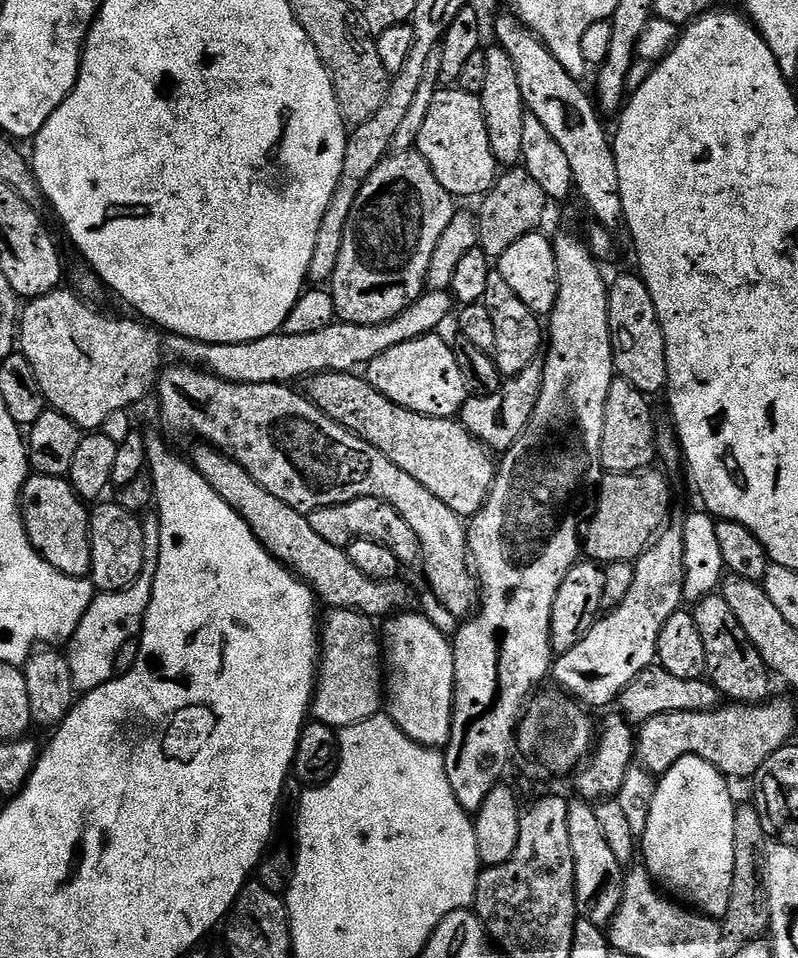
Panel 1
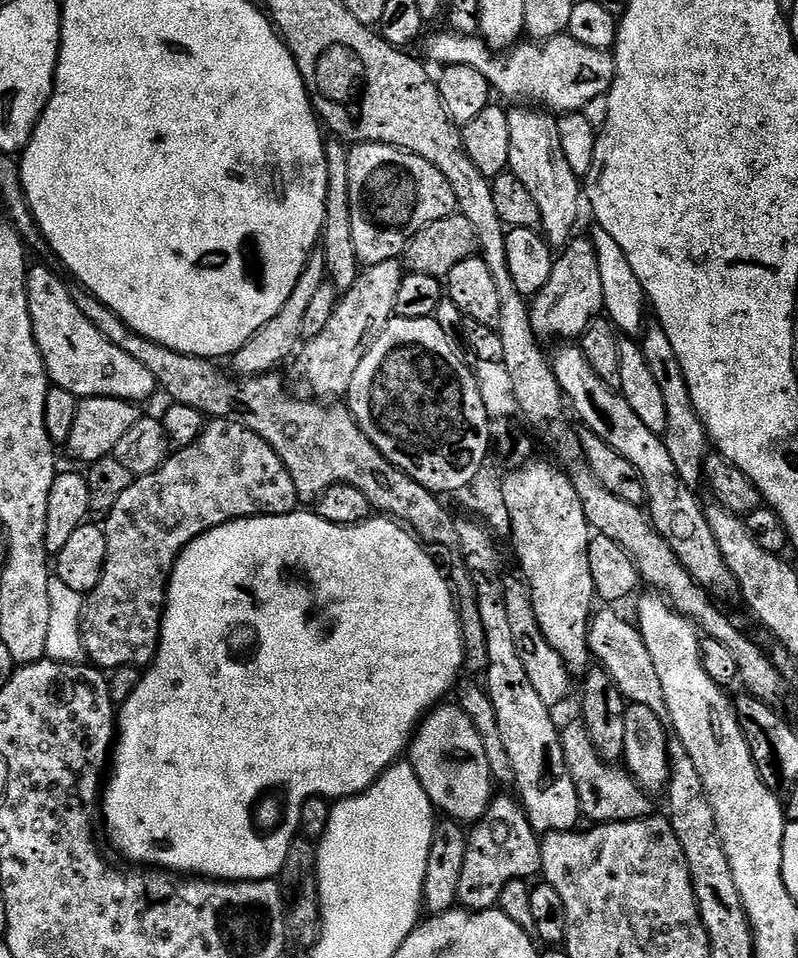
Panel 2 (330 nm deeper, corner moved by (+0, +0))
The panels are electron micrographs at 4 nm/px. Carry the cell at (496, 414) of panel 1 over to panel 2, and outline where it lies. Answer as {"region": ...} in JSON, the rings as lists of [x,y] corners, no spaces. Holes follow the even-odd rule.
{"region":[[[577,235],[563,245],[564,256],[555,257],[550,282],[531,301],[532,325],[541,338],[557,336],[560,342],[576,342],[586,326],[604,312],[602,278],[598,275],[598,254],[587,235]]]}

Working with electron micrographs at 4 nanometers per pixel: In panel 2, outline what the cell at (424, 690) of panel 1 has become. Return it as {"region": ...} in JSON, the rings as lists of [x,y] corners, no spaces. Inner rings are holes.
{"region":[[[444,702],[429,711],[412,737],[406,760],[414,774],[418,774],[418,782],[422,782],[422,790],[426,790],[433,809],[447,819],[471,826],[492,805],[494,781],[490,762],[486,762],[486,750],[482,738],[478,738],[478,730],[474,730],[474,722],[470,722],[459,704]]]}

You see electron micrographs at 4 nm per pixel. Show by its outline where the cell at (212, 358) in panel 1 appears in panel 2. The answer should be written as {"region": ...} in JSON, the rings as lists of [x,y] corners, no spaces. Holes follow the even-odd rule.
{"region":[[[29,267],[30,318],[32,319],[34,338],[38,342],[38,350],[44,359],[49,381],[55,387],[70,390],[70,394],[74,394],[77,398],[105,396],[106,398],[122,398],[141,402],[140,400],[148,400],[152,395],[157,395],[158,389],[154,374],[150,374],[150,370],[146,370],[146,366],[142,366],[142,362],[130,358],[130,354],[126,354],[126,350],[118,350],[118,346],[114,346],[114,342],[110,342],[110,338],[106,338],[106,334],[102,334],[102,330],[98,330],[98,326],[93,326],[90,318],[86,318],[86,314],[82,314],[82,310],[78,310],[78,306],[74,302],[74,298],[70,298],[68,290],[69,285],[63,284],[50,269]]]}

